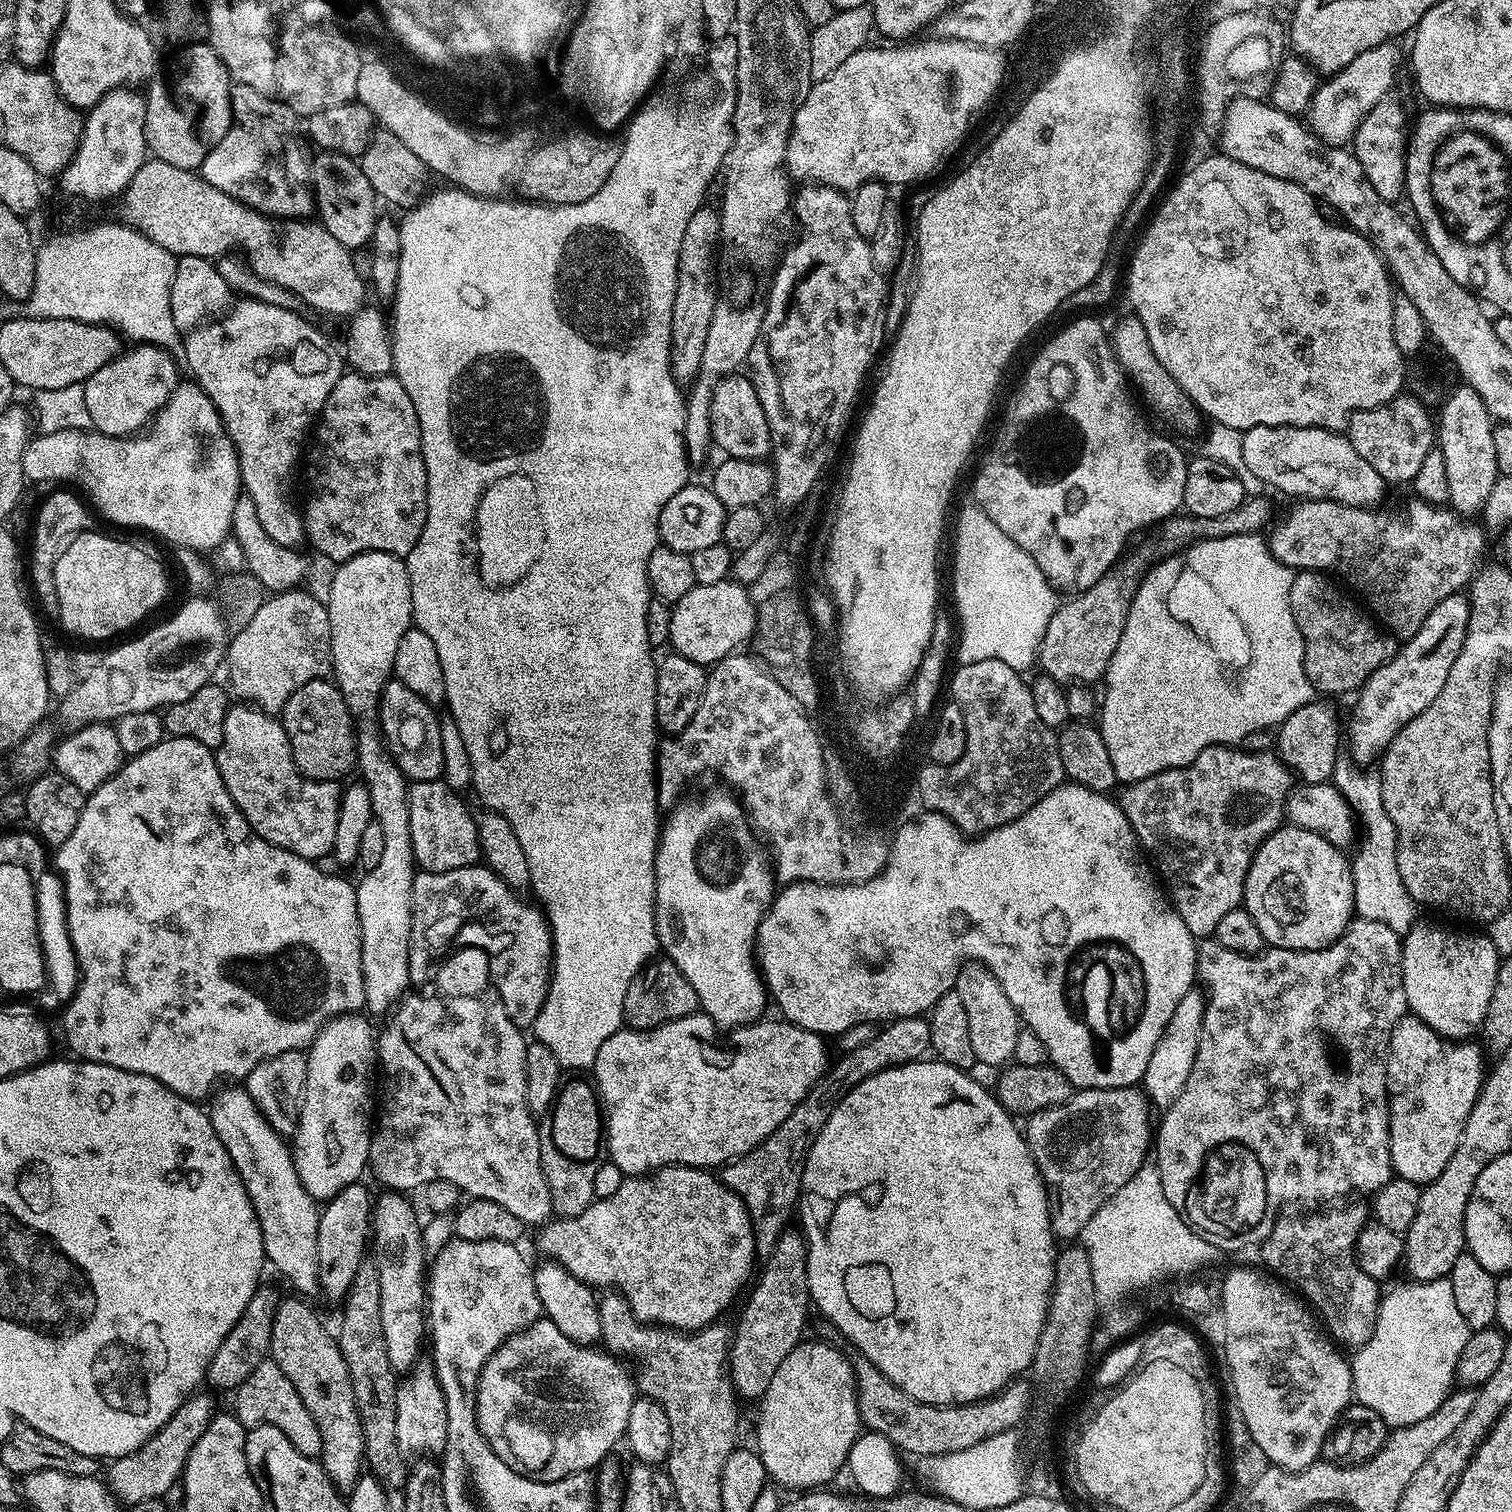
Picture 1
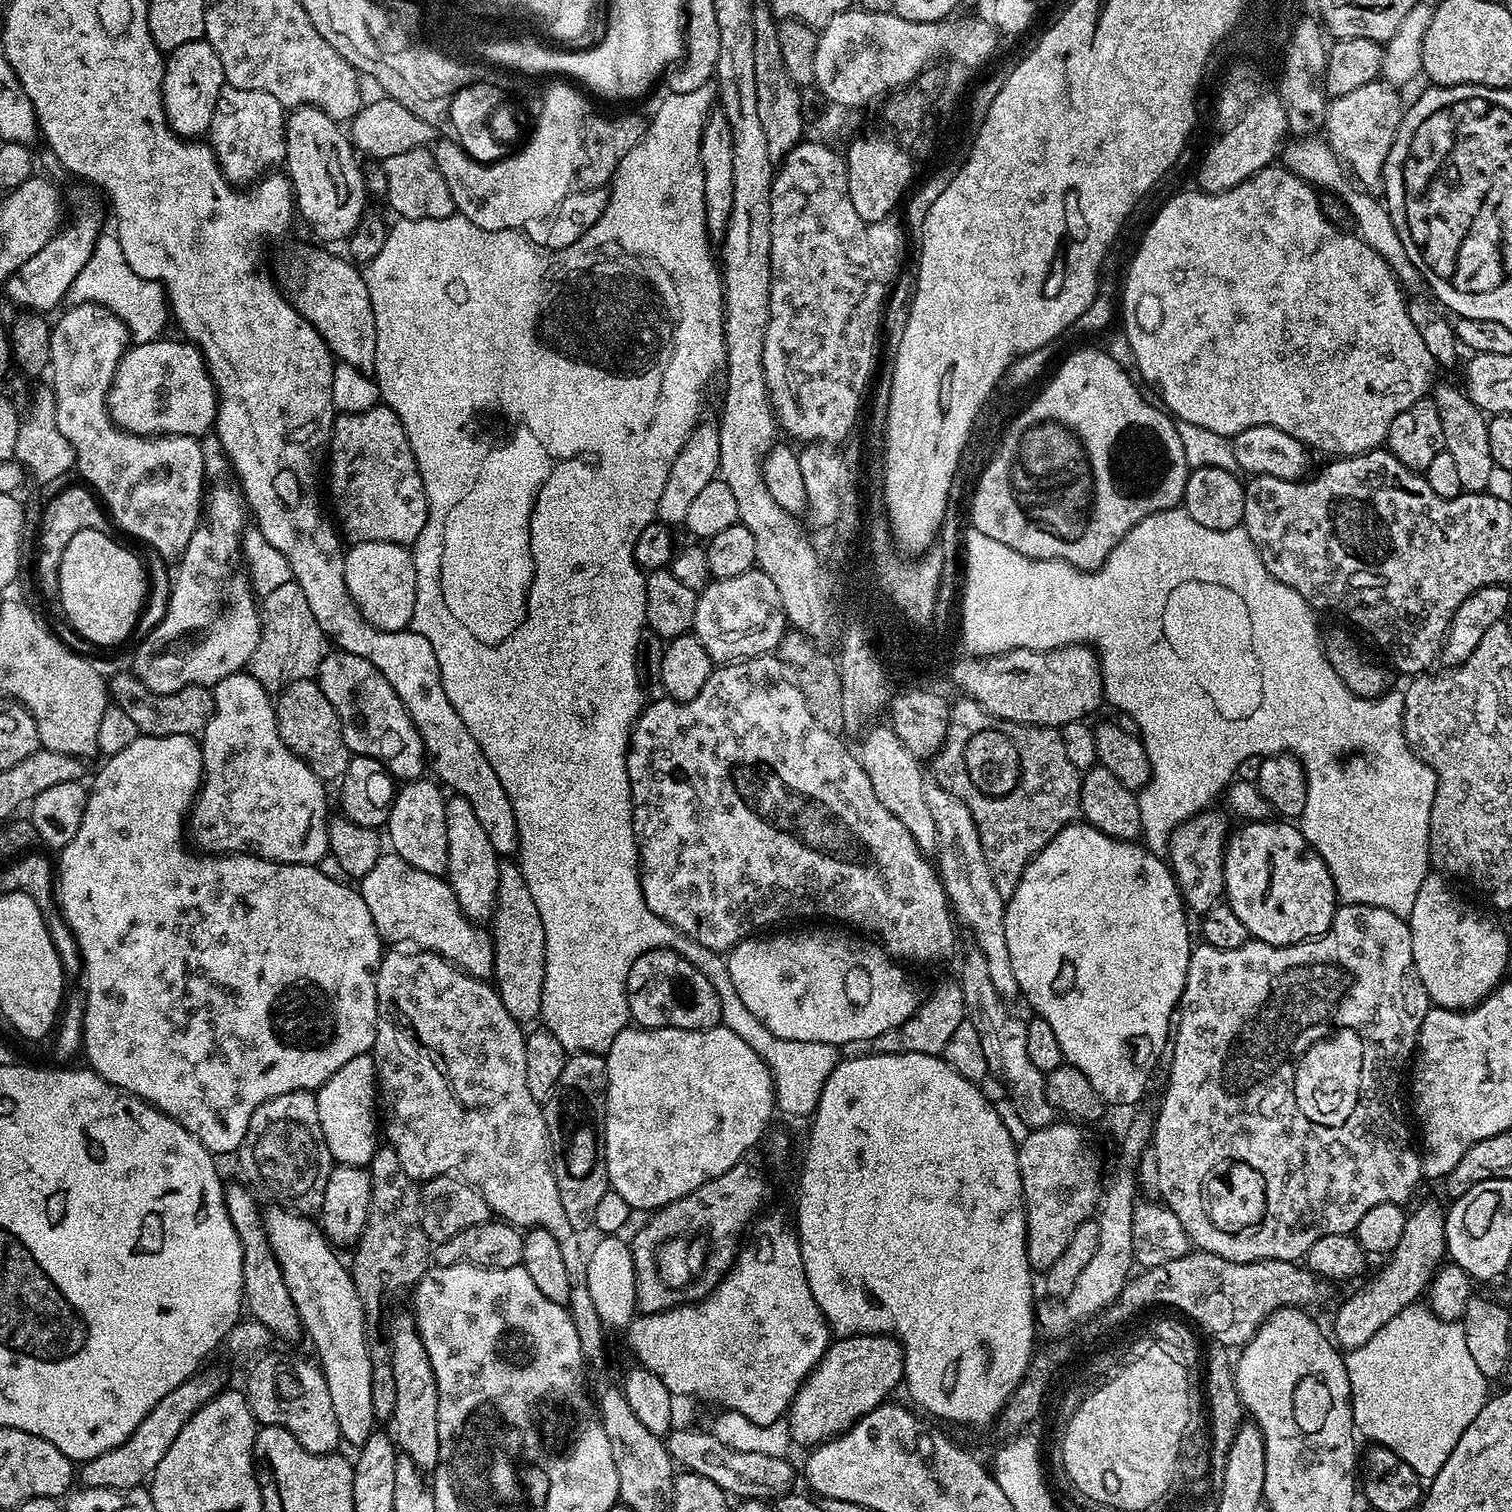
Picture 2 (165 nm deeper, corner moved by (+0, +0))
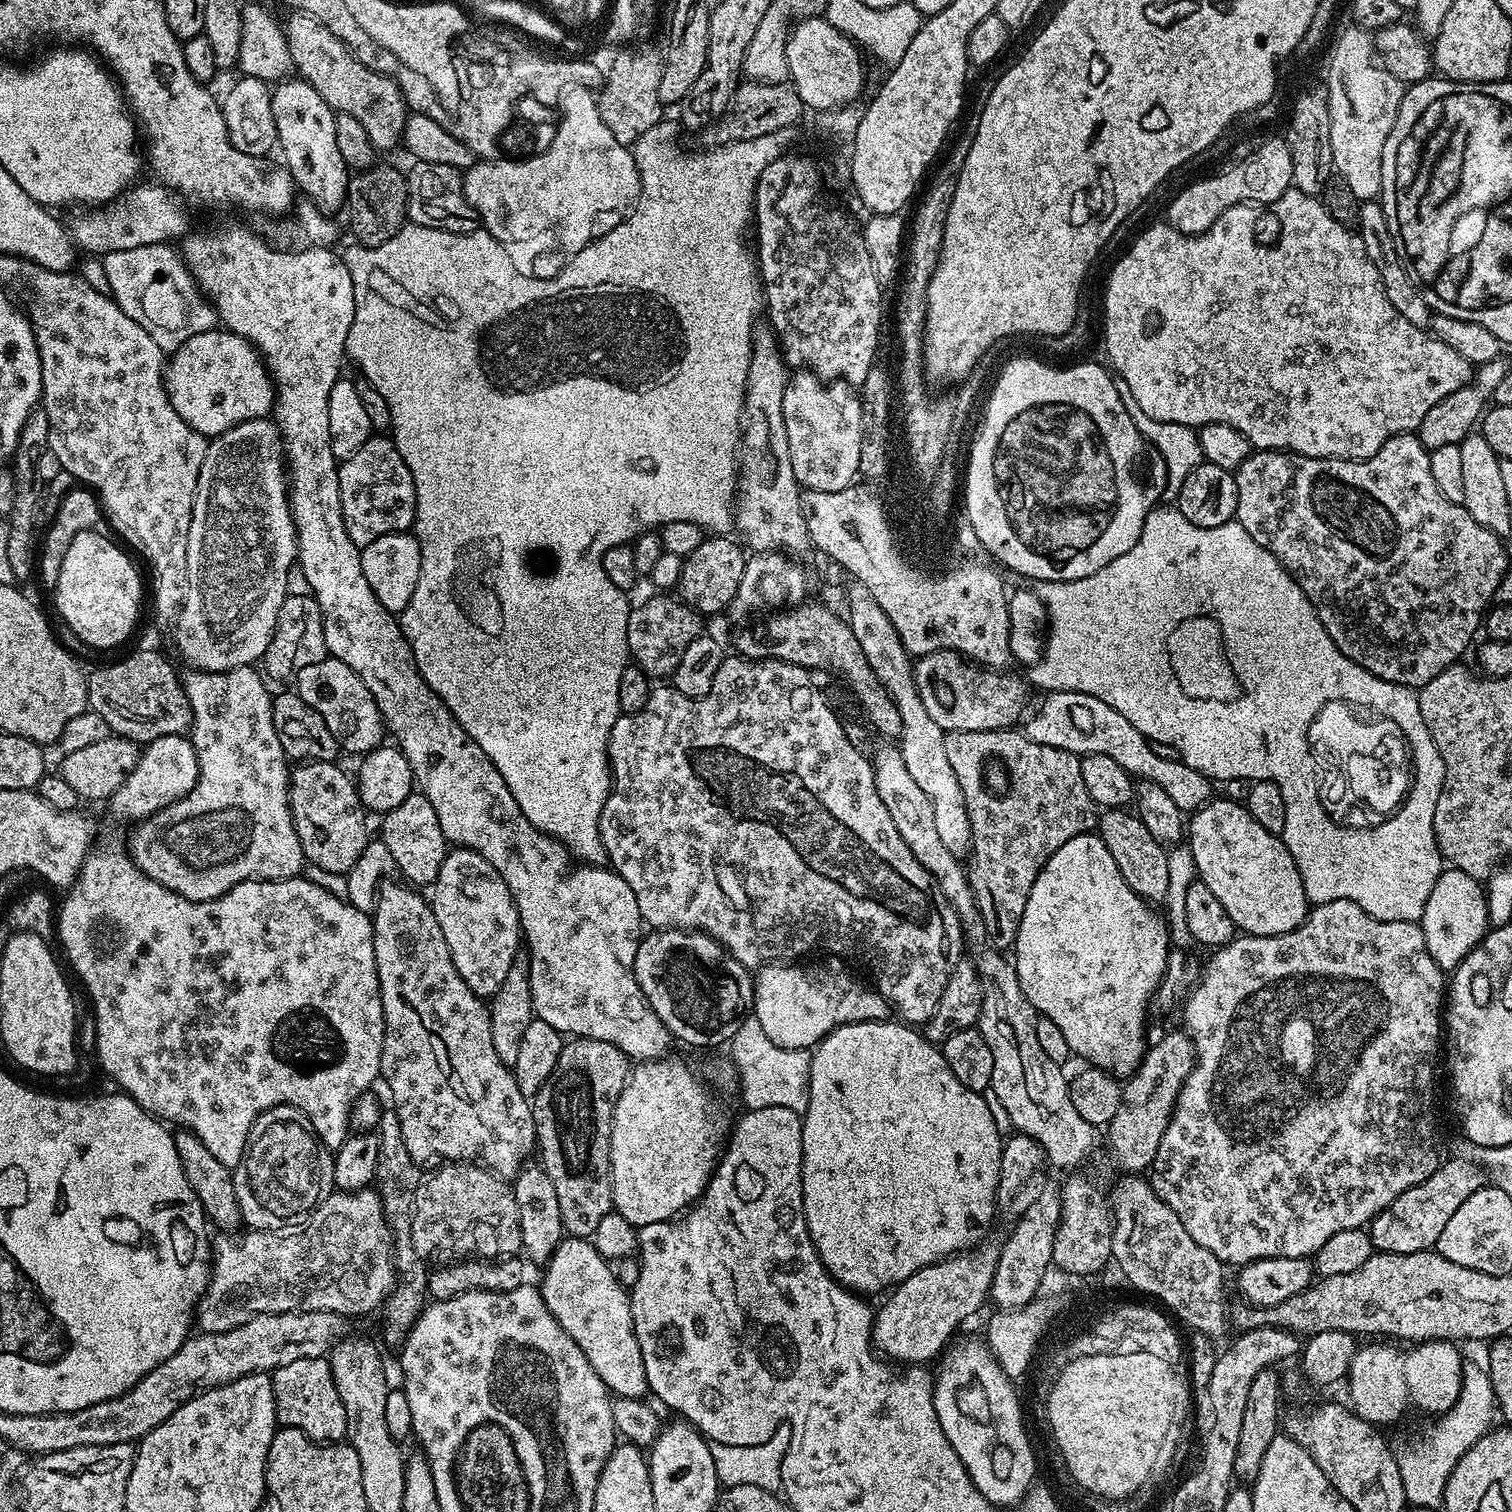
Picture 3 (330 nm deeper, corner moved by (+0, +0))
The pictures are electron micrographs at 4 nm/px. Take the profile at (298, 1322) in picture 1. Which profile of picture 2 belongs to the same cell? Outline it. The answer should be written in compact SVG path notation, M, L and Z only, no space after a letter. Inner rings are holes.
M225 1183L224 1201L226 1214L230 1214L230 1222L242 1242L242 1282L247 1315L262 1326L266 1326L275 1339L277 1336L280 1340L296 1340L302 1336L300 1315L290 1298L290 1290L286 1290L278 1258L274 1258L274 1250L270 1250L261 1207L256 1206L256 1200L252 1197L253 1189L243 1183L240 1184Z

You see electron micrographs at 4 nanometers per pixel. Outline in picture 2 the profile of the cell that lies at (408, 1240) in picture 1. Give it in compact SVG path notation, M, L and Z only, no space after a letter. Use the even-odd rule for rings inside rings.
M411 1311L400 1312L386 1324L386 1339L392 1349L394 1362L395 1401L394 1414L390 1418L390 1435L396 1442L397 1449L409 1456L421 1472L432 1474L438 1462L438 1382L434 1378L434 1366L422 1346L418 1334L416 1317Z

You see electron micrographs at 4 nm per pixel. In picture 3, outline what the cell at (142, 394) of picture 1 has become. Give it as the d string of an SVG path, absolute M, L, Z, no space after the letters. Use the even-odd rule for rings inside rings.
M227 330L196 334L181 348L175 349L164 369L164 388L182 422L201 432L205 438L220 436L247 420L265 419L273 411L276 402L276 385L272 383L272 375L260 351L246 337Z

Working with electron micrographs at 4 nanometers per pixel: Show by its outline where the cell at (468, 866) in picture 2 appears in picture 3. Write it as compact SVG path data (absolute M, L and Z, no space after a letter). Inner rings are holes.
M458 846L444 857L431 892L431 908L450 947L455 969L476 996L491 998L506 980L522 944L520 915L509 887L481 855Z

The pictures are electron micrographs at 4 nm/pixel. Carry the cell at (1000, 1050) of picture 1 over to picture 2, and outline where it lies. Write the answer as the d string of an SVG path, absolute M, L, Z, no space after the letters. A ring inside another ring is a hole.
M928 778L924 782L924 793L930 814L934 814L934 826L938 830L938 846L935 850L935 861L938 863L938 875L944 883L944 892L948 895L949 905L955 919L968 927L972 935L975 951L986 958L986 967L990 970L990 982L994 982L994 990L1005 1000L1012 1002L1020 996L1018 978L1014 978L1014 966L1010 966L1010 950L1006 950L1006 926L1004 925L1004 905L1002 894L998 894L998 886L994 886L994 878L990 874L990 866L986 866L986 854L982 854L982 838L978 838L978 826L974 826L974 818L970 810L954 794L950 794L937 784L935 779Z

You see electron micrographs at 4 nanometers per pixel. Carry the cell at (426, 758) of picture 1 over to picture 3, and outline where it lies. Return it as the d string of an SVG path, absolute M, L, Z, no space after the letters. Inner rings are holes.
M325 658L322 662L302 666L294 677L294 691L300 695L302 702L306 702L306 706L314 706L314 710L322 714L322 722L326 722L330 734L334 734L345 753L367 754L385 743L386 729L378 702L374 702L370 690L366 690L366 682L362 682L362 678L358 678L346 662Z

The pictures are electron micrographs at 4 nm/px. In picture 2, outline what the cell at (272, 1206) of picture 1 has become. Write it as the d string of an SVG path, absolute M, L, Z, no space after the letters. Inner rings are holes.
M283 1206L265 1207L262 1215L266 1238L270 1242L270 1250L274 1250L274 1258L278 1258L286 1290L290 1290L303 1331L316 1347L314 1356L324 1371L326 1390L330 1390L330 1403L338 1417L340 1439L345 1445L362 1445L377 1427L378 1418L374 1414L374 1402L370 1399L372 1379L368 1325L364 1323L362 1298L358 1298L352 1273L345 1261L343 1264L336 1257L337 1249L315 1219L301 1216Z

